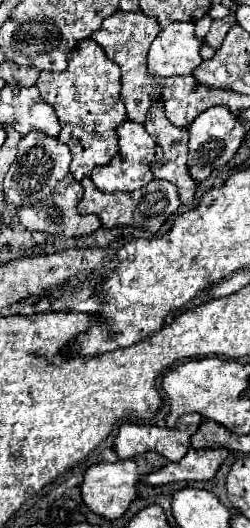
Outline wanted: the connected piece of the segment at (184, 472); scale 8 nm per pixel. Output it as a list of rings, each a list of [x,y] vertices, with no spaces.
[[[223,447],[217,449],[189,449],[187,455],[177,463],[167,463],[161,469],[141,475],[143,483],[165,485],[173,481],[209,481],[215,477],[219,465],[227,459],[229,451]]]

